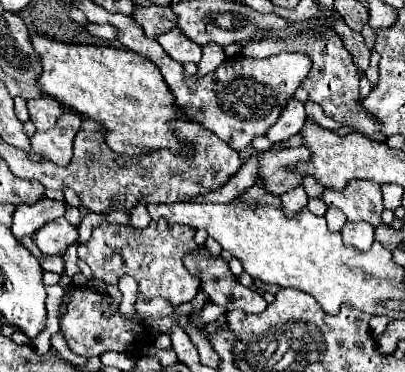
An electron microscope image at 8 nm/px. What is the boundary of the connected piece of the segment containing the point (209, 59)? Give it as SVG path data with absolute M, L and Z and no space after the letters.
M218 44L202 46L202 60L198 62L196 76L206 76L206 74L214 72L224 60L226 60L226 54L224 54L222 46L218 46Z

